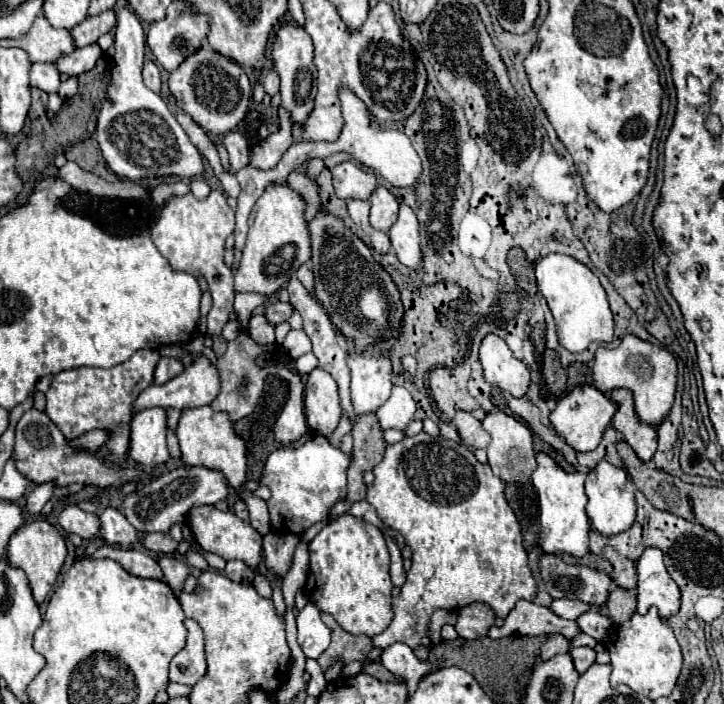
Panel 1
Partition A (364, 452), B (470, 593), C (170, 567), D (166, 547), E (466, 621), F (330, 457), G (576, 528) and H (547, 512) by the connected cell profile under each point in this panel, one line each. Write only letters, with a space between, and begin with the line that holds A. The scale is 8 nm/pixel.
A
B
C
D
E
F
G H

